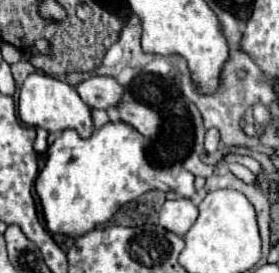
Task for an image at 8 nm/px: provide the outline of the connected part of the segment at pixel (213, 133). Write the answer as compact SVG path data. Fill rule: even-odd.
M210 128L210 130L206 132L204 146L206 146L208 152L216 152L216 150L218 150L218 146L220 146L220 134L218 134L216 128Z

